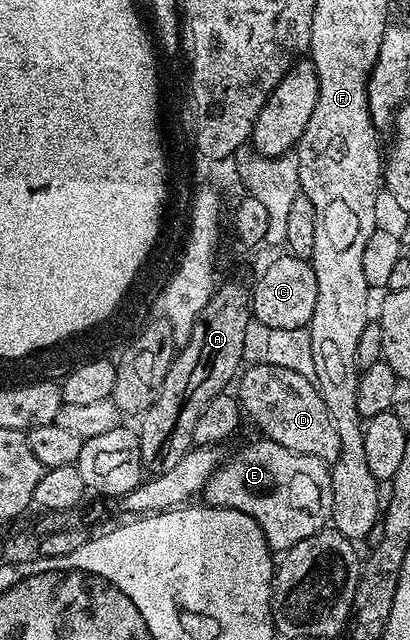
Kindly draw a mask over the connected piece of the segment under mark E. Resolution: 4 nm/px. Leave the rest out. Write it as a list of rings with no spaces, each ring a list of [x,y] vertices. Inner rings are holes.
[[[268,440],[249,442],[238,454],[224,459],[209,477],[203,494],[210,503],[251,516],[259,524],[269,549],[290,550],[299,540],[326,529],[333,517],[331,470],[323,460],[303,452],[291,452]]]

